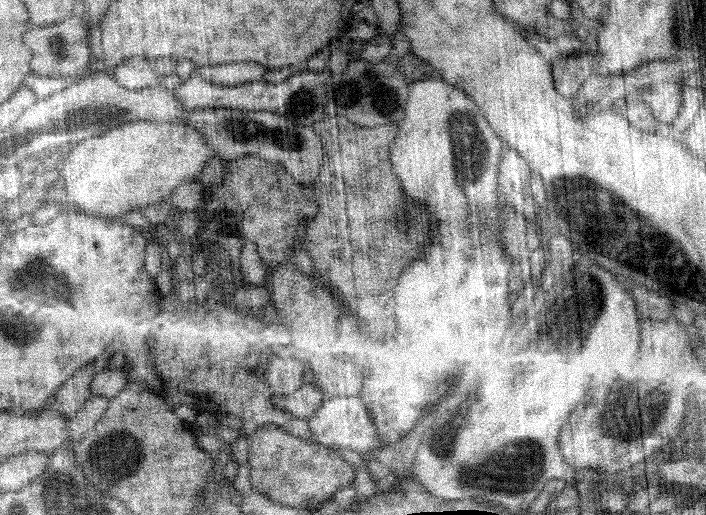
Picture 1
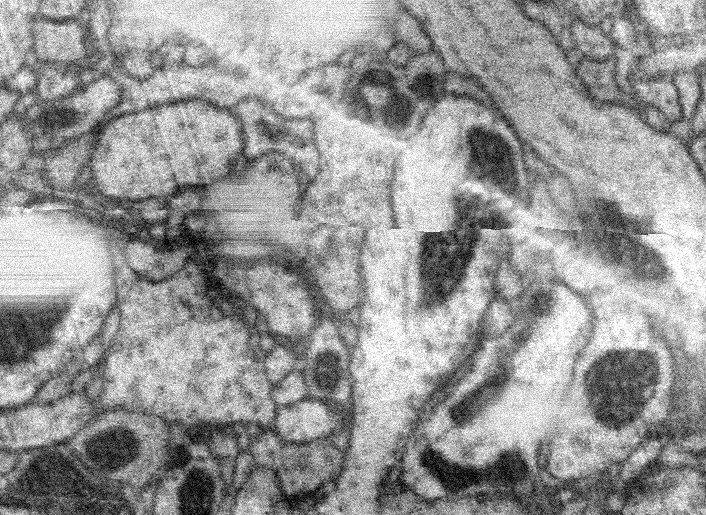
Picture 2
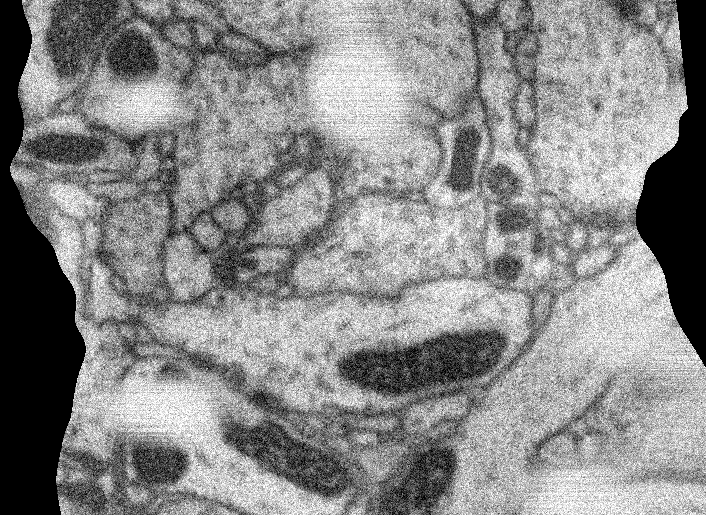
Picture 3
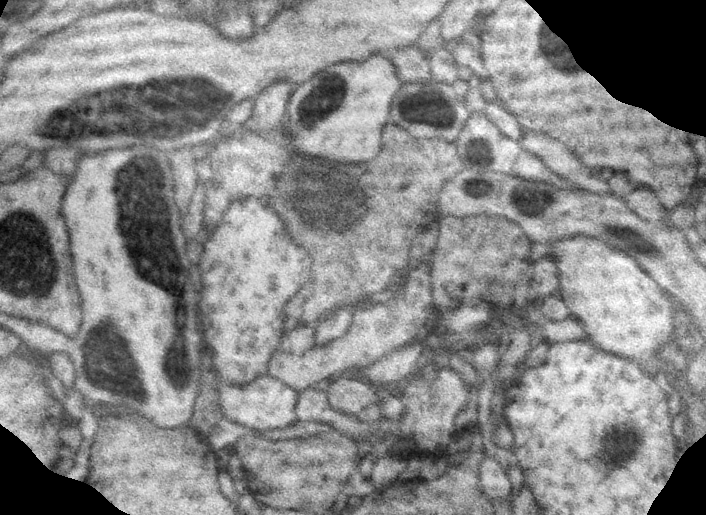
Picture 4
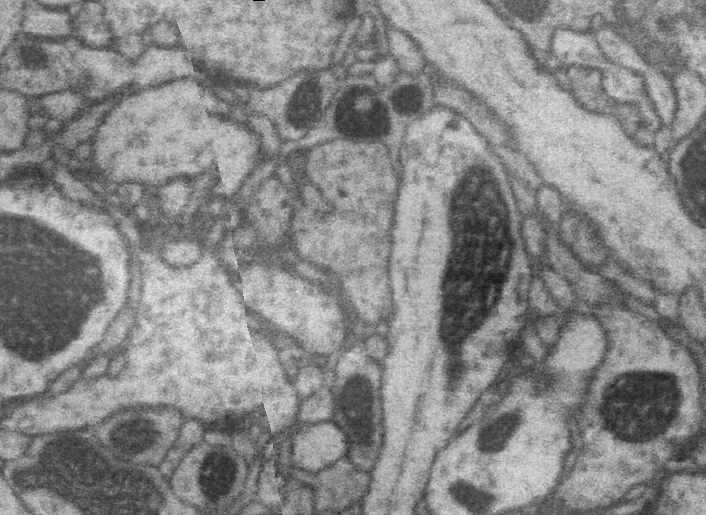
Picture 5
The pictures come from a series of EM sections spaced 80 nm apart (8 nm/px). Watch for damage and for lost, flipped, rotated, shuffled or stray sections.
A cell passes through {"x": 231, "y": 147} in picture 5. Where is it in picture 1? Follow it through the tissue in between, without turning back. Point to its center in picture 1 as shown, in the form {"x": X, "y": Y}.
{"x": 137, "y": 165}

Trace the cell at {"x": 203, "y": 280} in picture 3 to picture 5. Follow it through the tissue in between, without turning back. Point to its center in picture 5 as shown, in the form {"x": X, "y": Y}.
{"x": 315, "y": 445}

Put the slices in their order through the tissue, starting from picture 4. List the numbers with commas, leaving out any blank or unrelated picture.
4, 1, 3, 2, 5

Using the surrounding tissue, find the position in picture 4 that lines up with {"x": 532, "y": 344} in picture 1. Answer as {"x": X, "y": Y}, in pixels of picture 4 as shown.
{"x": 165, "y": 248}

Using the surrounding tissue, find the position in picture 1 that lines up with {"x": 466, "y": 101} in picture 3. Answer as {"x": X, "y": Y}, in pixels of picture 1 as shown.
{"x": 220, "y": 129}

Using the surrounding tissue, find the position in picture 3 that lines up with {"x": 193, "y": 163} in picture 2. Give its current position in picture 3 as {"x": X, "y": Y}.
{"x": 424, "y": 82}

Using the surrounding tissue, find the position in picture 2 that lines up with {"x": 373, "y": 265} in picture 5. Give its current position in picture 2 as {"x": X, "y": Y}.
{"x": 347, "y": 243}

